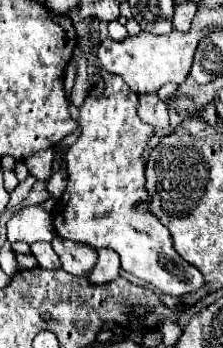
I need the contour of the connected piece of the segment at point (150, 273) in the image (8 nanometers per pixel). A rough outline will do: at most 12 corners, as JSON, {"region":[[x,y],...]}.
{"region":[[102,80],[80,106],[52,212],[60,238],[112,248],[164,294],[206,282],[144,206],[154,128]]}

